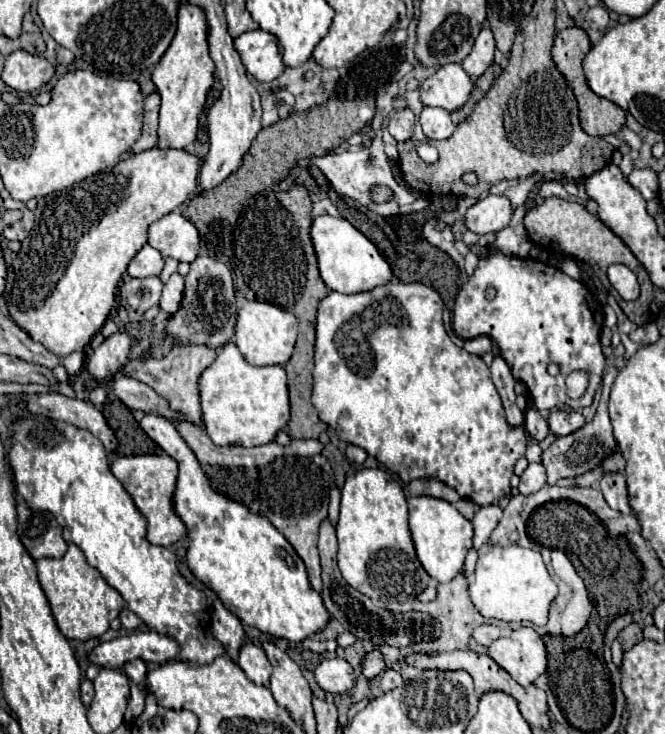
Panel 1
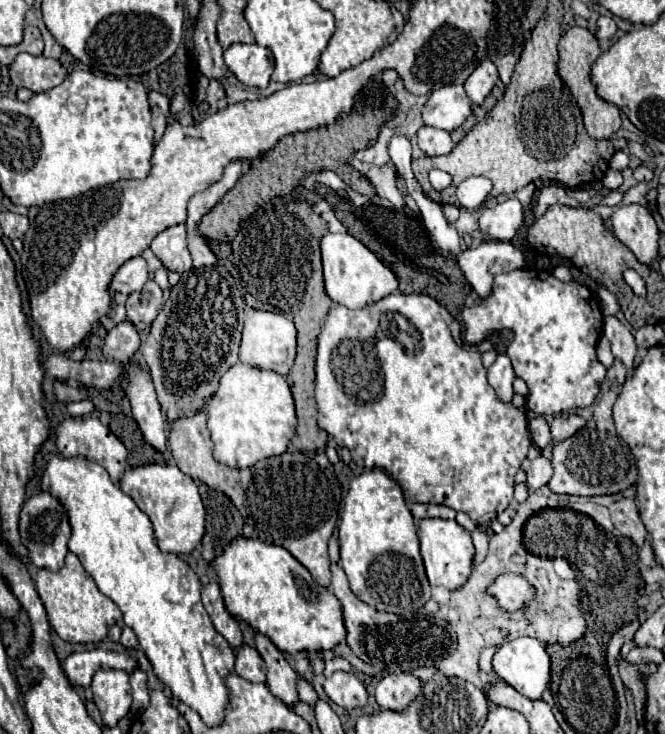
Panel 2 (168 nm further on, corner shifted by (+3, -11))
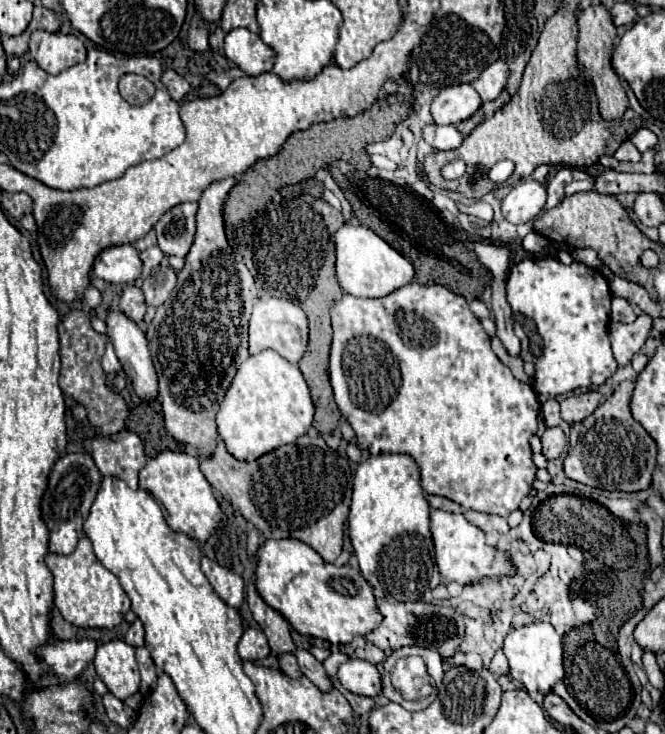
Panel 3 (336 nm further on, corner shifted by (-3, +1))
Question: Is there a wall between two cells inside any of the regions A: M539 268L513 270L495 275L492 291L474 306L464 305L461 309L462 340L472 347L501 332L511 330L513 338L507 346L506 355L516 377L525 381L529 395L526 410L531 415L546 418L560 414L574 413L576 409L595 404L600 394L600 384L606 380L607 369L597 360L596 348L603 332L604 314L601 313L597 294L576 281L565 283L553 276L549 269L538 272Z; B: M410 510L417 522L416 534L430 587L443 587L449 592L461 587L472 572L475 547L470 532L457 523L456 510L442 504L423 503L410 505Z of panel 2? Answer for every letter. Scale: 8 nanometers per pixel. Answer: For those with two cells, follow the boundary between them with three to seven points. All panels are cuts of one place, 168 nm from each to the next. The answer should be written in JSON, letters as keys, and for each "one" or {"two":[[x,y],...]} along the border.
{"A":"one","B":{"two":[[455,519],[424,517],[416,521]]}}

